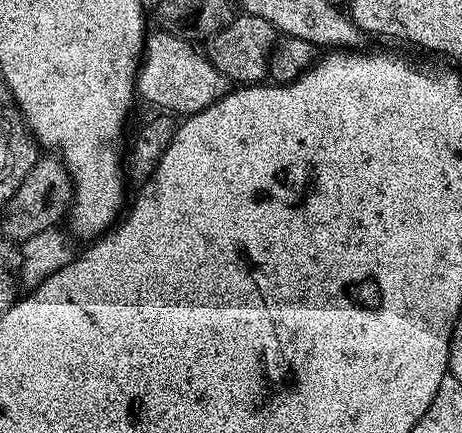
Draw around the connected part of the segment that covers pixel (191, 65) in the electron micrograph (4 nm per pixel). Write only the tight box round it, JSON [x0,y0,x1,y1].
[137,30,229,118]

